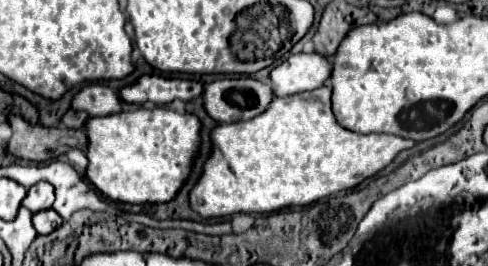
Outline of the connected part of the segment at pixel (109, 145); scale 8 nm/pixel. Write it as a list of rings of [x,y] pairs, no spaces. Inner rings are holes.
[[[135,107],[129,111],[121,111],[109,117],[91,117],[87,123],[87,179],[109,199],[123,203],[169,203],[175,199],[177,191],[183,187],[187,177],[191,175],[191,165],[199,155],[201,145],[201,121],[191,113],[177,113],[173,109],[155,107]]]

